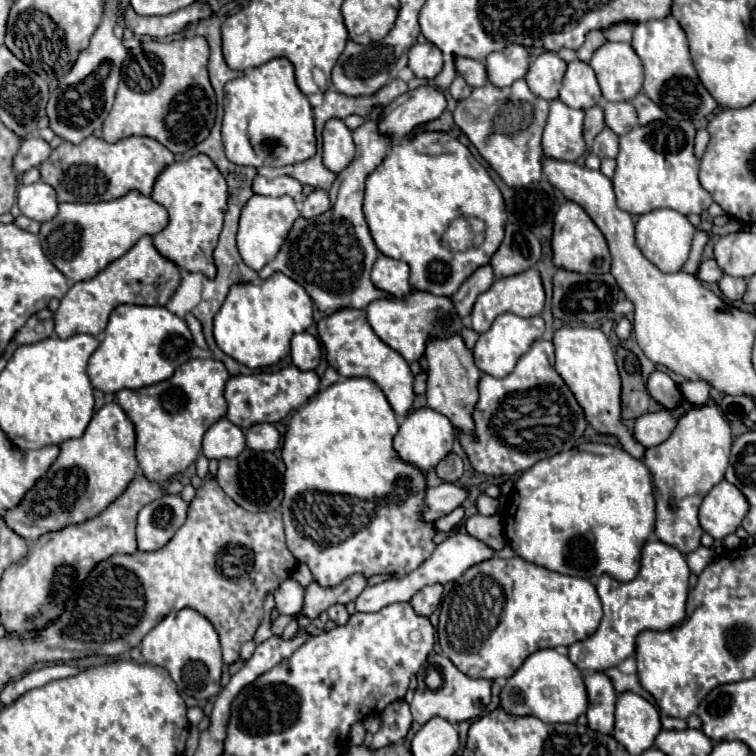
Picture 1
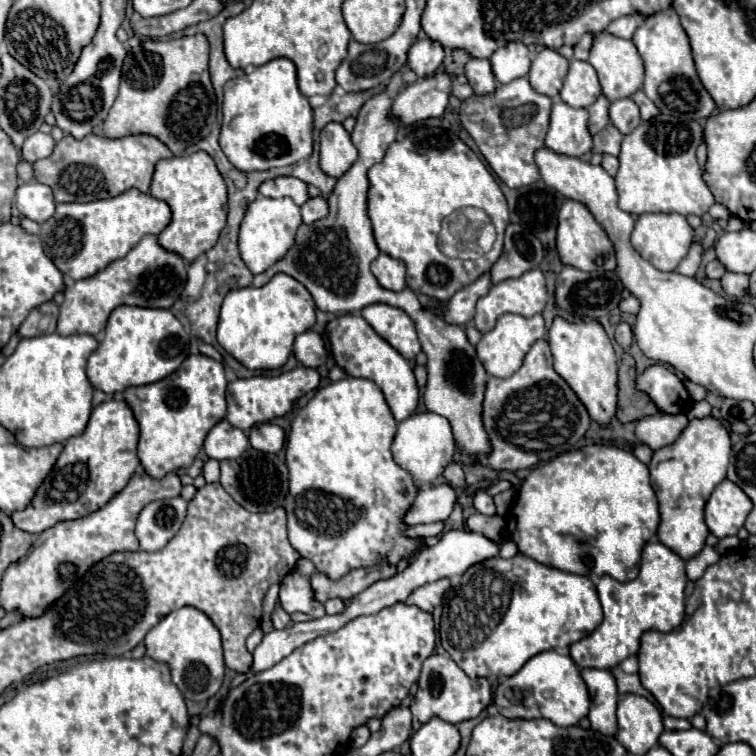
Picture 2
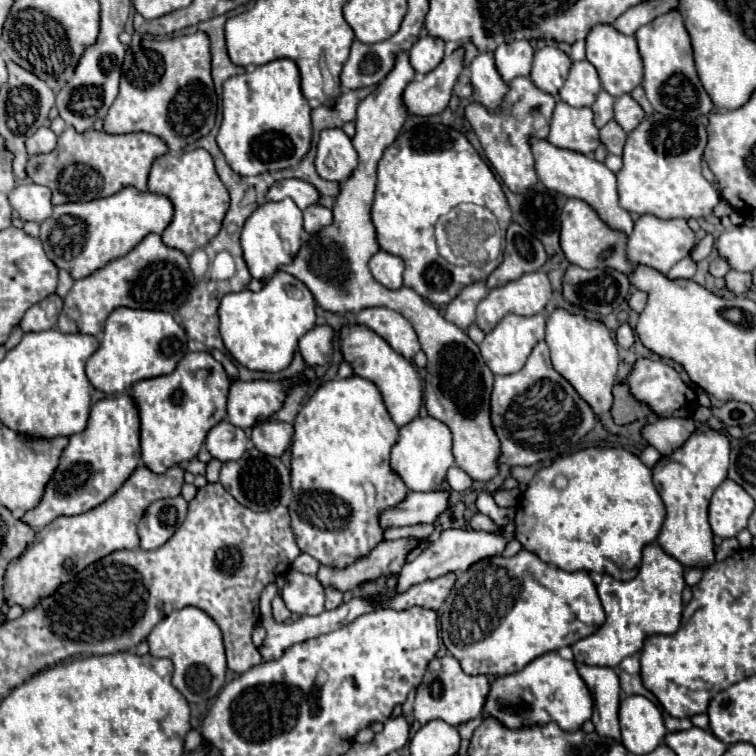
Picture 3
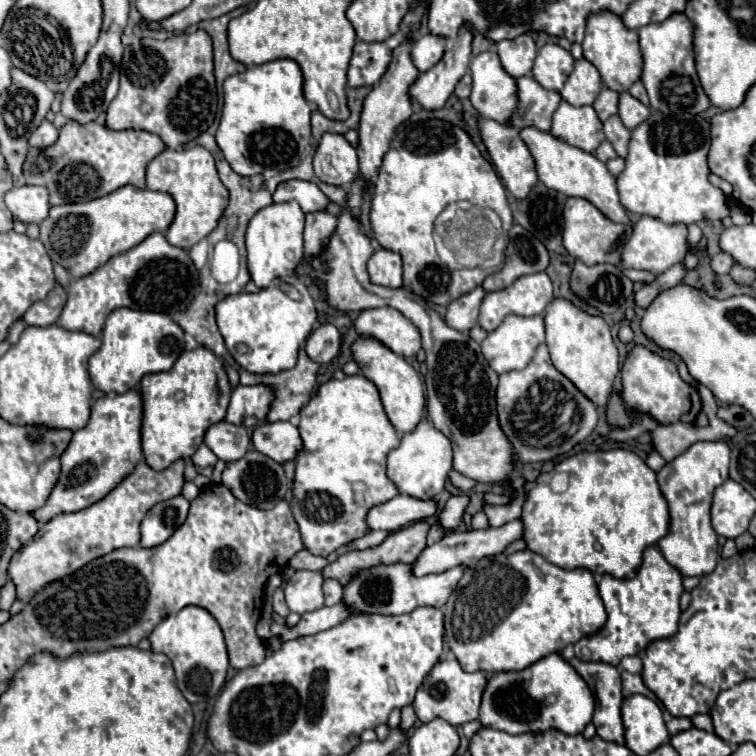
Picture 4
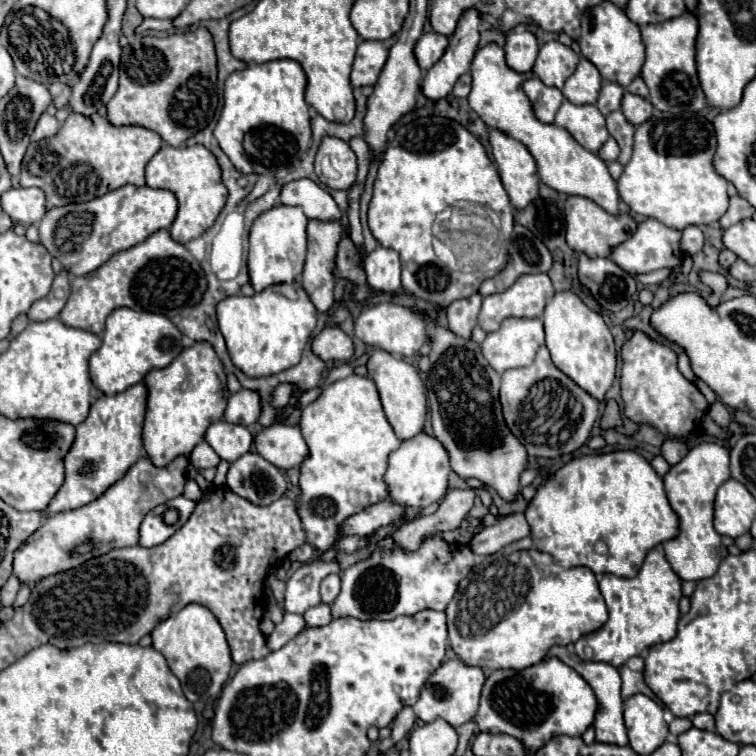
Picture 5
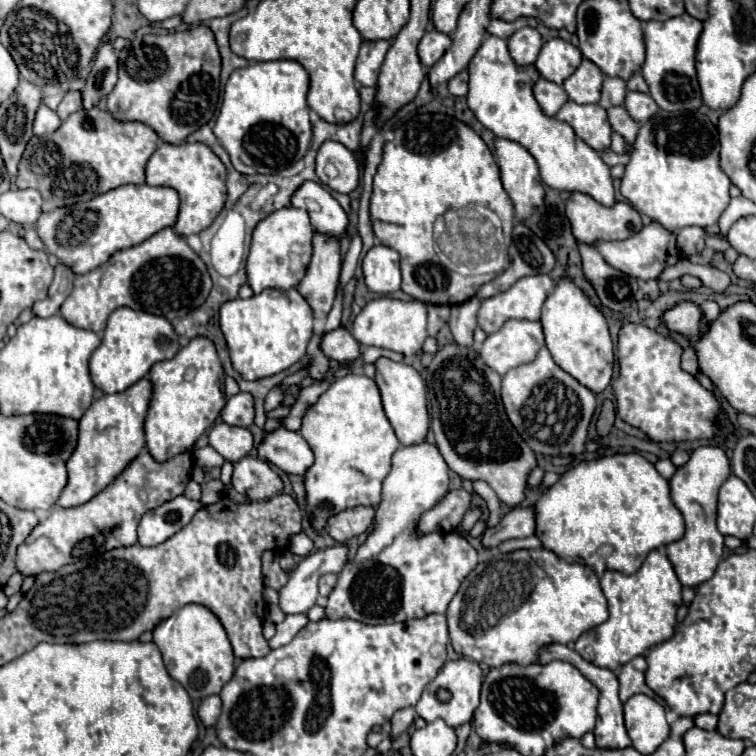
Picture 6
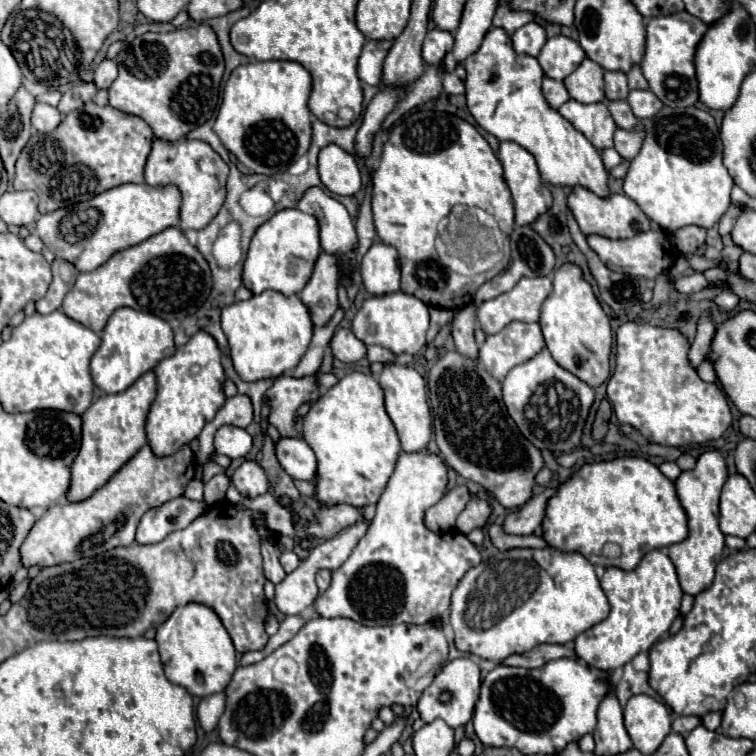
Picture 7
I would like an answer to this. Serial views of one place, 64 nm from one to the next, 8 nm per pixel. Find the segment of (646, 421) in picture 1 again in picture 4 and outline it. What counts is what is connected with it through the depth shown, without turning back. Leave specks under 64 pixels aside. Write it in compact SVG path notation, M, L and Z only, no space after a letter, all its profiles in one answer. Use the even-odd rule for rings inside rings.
M698 384L696 388L698 388L698 394L704 404L702 412L708 417L709 424L705 428L684 424L684 422L670 424L670 426L658 426L652 432L652 442L654 442L654 448L658 450L658 454L666 462L672 462L676 456L684 454L694 442L718 441L721 440L721 437L732 438L737 434L737 430L733 426L728 426L727 431L726 427L723 427L721 431L721 419L716 416L718 406L716 406L714 394L702 384Z

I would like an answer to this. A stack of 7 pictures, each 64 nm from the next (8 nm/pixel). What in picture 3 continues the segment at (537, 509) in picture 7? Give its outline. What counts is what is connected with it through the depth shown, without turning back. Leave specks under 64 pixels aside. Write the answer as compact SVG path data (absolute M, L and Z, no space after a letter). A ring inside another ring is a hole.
M510 522L508 526L504 526L498 532L478 532L478 530L456 530L450 528L446 532L440 534L440 538L436 542L432 542L428 548L424 548L412 562L408 562L402 572L400 572L400 582L398 582L398 590L406 590L412 584L424 582L424 580L432 580L438 576L444 576L448 572L464 572L468 570L474 562L490 558L490 556L498 556L504 552L506 544L514 538L514 530L516 526Z

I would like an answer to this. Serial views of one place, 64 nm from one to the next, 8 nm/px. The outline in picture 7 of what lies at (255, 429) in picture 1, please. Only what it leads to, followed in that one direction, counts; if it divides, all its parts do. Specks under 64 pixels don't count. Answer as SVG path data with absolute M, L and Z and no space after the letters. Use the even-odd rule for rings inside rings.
M280 440L276 444L276 456L280 466L294 478L294 480L316 480L316 456L312 448L300 440Z

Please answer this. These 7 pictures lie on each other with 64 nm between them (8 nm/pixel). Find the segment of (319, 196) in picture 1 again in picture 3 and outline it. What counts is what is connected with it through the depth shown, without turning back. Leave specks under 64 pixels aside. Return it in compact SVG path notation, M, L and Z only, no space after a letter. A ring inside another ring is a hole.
M314 204L312 208L304 210L304 232L316 234L322 228L332 224L332 212L320 204Z

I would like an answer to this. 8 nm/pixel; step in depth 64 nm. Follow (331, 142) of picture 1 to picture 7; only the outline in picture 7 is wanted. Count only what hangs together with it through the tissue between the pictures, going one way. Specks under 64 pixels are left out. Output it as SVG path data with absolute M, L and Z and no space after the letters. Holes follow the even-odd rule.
M336 144L322 148L318 158L318 172L322 184L338 196L354 196L362 186L356 158Z

